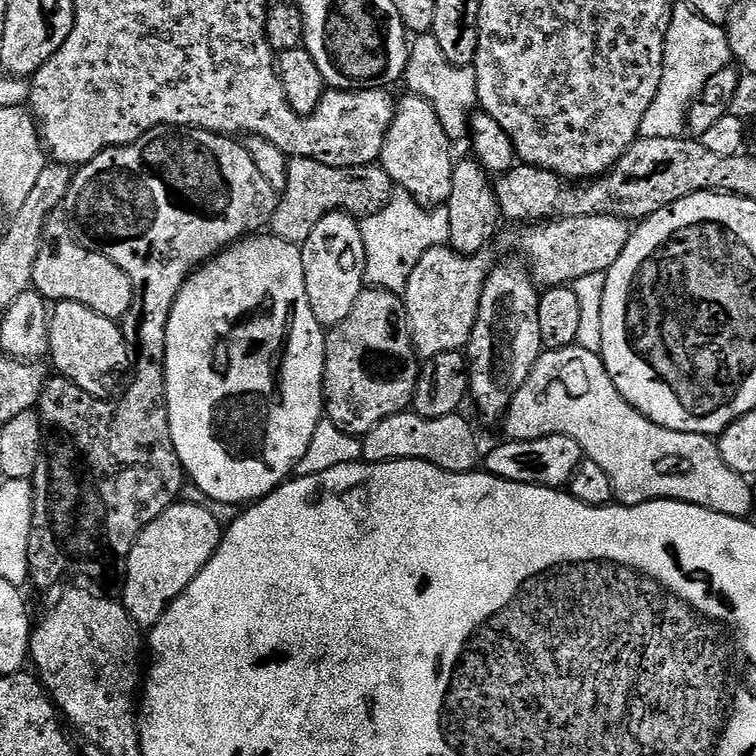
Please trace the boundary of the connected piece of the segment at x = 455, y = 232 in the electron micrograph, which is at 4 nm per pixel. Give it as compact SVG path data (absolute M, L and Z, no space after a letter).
M475 158L457 159L452 165L452 185L447 210L450 214L450 234L448 244L455 252L464 256L483 253L492 240L496 227L502 224L502 213L496 202L496 194L489 173Z

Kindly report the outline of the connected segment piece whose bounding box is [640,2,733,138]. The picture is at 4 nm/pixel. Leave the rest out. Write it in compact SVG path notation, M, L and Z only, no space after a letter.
M680 2L673 7L670 26L666 30L664 47L664 69L662 86L642 118L640 136L643 138L681 138L688 126L688 107L703 92L706 82L718 74L718 70L733 63L732 51L728 45L727 31L721 25L711 24L702 18L687 3Z

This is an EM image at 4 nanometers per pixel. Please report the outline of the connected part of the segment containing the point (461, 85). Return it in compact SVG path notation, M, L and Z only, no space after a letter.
M420 34L411 41L408 50L408 69L404 72L403 83L408 84L407 91L414 96L421 96L434 108L442 130L454 142L460 142L468 136L468 120L477 111L476 70L469 66L454 66L442 54L442 46L438 46L436 37L431 34Z

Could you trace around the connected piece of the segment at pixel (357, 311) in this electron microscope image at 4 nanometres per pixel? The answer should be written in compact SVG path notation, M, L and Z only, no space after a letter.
M369 287L361 292L354 310L350 310L342 323L327 333L324 349L326 416L341 432L360 438L386 418L409 411L412 396L416 393L418 353L412 347L412 337L408 335L404 323L403 299L395 292Z

